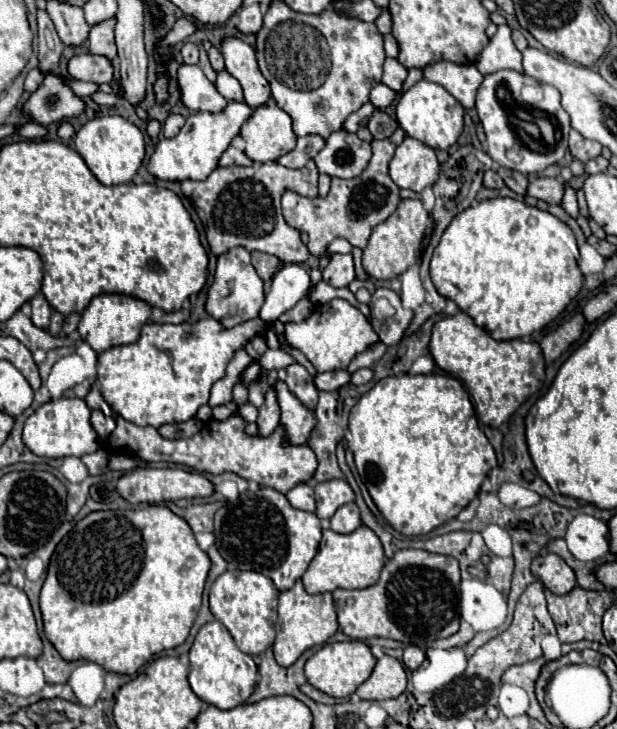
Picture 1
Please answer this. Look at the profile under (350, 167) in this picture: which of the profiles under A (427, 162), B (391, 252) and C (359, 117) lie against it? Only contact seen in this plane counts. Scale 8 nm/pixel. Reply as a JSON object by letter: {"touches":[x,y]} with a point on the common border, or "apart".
{"A":"apart","B":"apart","C":{"touches":[349,131]}}

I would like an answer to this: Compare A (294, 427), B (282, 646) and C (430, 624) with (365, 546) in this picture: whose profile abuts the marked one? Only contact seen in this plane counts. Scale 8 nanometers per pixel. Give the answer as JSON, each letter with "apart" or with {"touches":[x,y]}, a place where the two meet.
{"A":"apart","B":{"touches":[312,593]},"C":{"touches":[362,587]}}

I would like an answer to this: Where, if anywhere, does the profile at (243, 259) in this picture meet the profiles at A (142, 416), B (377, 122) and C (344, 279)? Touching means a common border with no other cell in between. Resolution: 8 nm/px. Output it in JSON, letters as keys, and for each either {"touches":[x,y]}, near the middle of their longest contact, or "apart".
{"A":{"touches":[230,327]},"B":"apart","C":"apart"}

